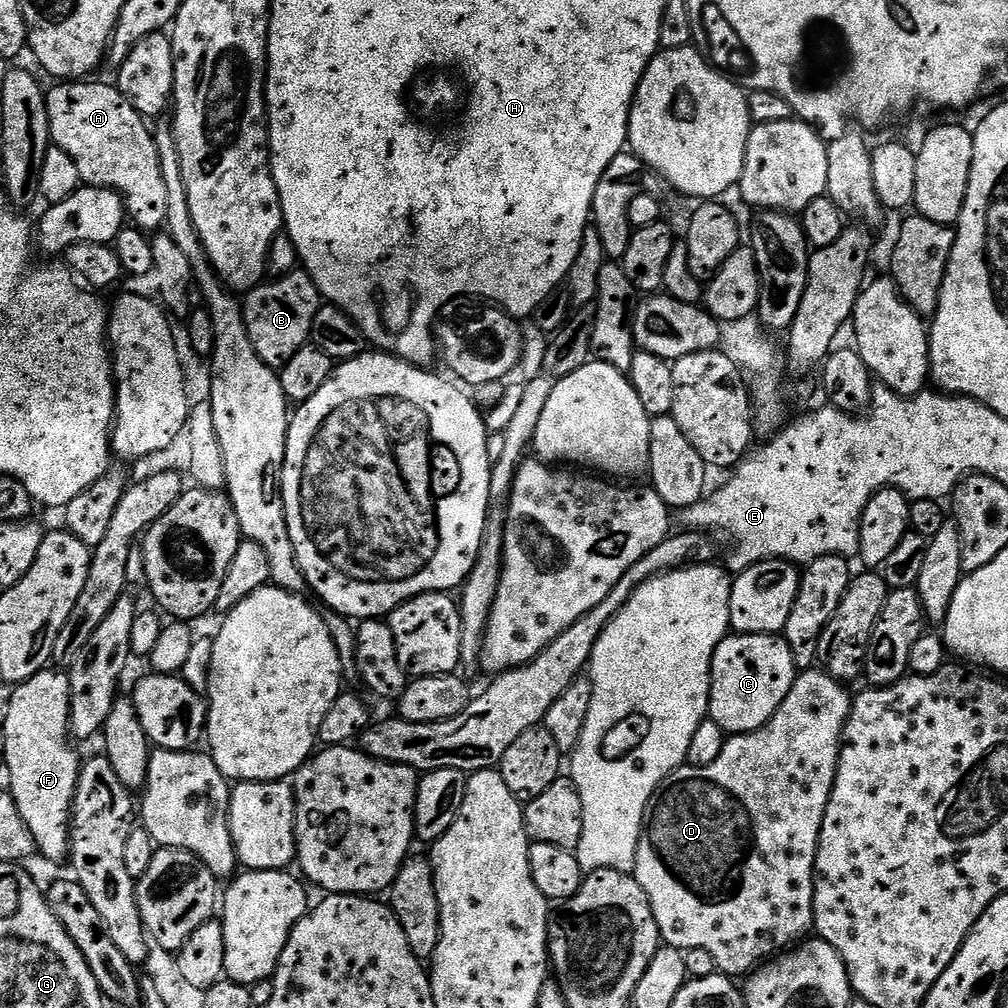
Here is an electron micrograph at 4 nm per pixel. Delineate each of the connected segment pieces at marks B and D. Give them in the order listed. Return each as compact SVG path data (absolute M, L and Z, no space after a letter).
M303 270L292 272L273 284L261 283L247 293L248 300L243 301L246 330L250 334L250 342L272 369L279 370L298 354L298 350L309 343L314 326L314 314L322 307L322 297L316 284Z
M823 670L801 671L799 675L797 675L795 682L792 683L790 694L786 694L782 706L778 706L778 710L771 716L771 718L769 718L767 724L765 724L763 728L760 728L757 732L745 732L725 739L722 754L718 754L718 759L714 762L710 762L710 766L702 766L701 768L681 766L677 768L676 771L671 772L671 774L656 787L656 792L650 798L650 802L644 811L644 829L640 832L640 841L638 842L638 850L636 851L634 875L637 882L642 886L642 890L647 894L649 902L652 904L652 913L658 922L661 941L663 941L667 947L679 948L681 950L707 950L714 958L717 969L719 969L723 975L729 978L737 978L736 976L744 978L747 977L761 962L767 961L769 958L783 953L789 946L795 945L797 941L805 935L803 932L806 931L807 928L809 931L809 929L813 927L814 921L812 918L812 911L814 910L814 890L816 889L816 847L820 841L820 831L822 830L824 815L826 814L826 806L830 802L830 794L832 793L832 787L834 786L836 766L840 763L840 746L844 735L844 723L848 721L848 715L852 712L853 697L851 695L848 696L848 692L844 688L847 687L845 687L841 681L829 676L828 673Z

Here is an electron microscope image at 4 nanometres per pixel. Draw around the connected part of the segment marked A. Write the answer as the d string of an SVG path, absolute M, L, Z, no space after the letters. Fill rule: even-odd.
M60 82L55 85L57 88L49 87L47 89L48 117L50 118L50 134L52 135L51 143L57 148L66 150L66 154L70 154L70 158L74 158L74 166L78 166L78 174L85 185L94 188L109 188L117 192L124 200L127 215L135 227L149 234L159 233L166 225L166 182L162 179L162 166L158 166L158 146L156 145L153 129L150 127L149 121L141 116L138 110L134 110L134 106L120 93L119 88L111 83L108 83L109 85L88 83L92 82Z

